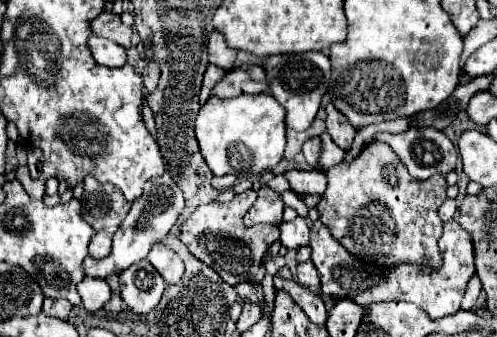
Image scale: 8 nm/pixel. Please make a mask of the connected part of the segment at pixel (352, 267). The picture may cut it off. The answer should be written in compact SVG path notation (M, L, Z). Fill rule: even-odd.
M316 220L312 226L308 246L312 248L312 262L318 268L318 274L322 280L322 294L334 296L334 298L350 298L364 308L368 304L404 300L426 310L426 314L432 320L458 312L468 280L476 274L474 244L470 234L456 220L450 220L444 226L446 226L446 232L440 238L440 254L442 254L440 268L430 268L430 266L426 268L426 264L408 264L408 262L390 266L390 268L376 268L376 266L368 268L360 258L352 256L346 248L342 248L338 240L332 240L330 230L320 220ZM334 268L340 268L340 272L344 274L342 276L344 282L334 276Z

